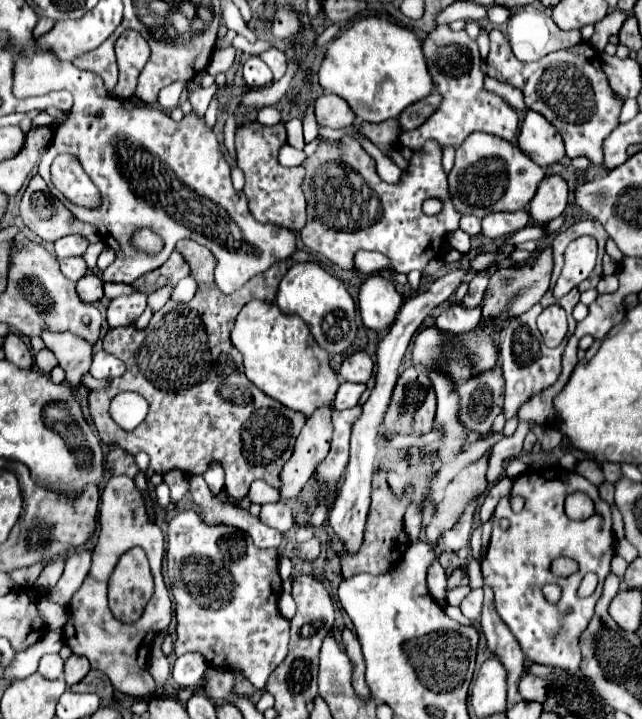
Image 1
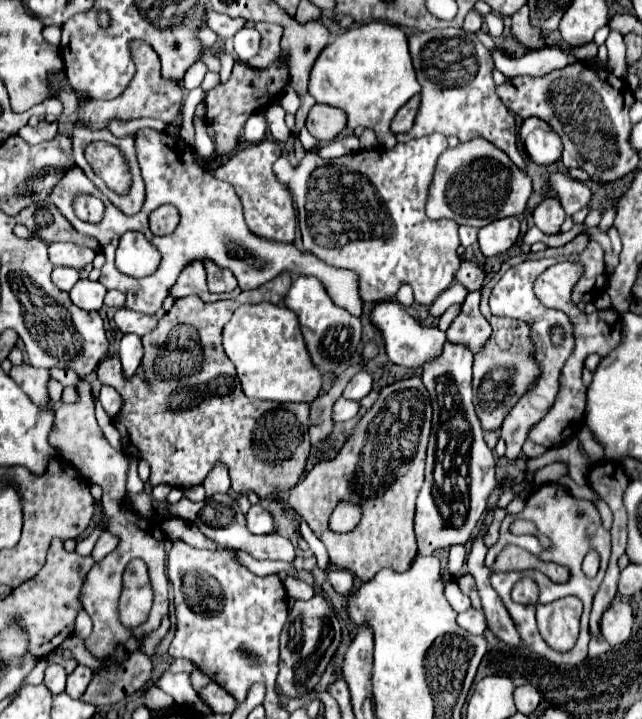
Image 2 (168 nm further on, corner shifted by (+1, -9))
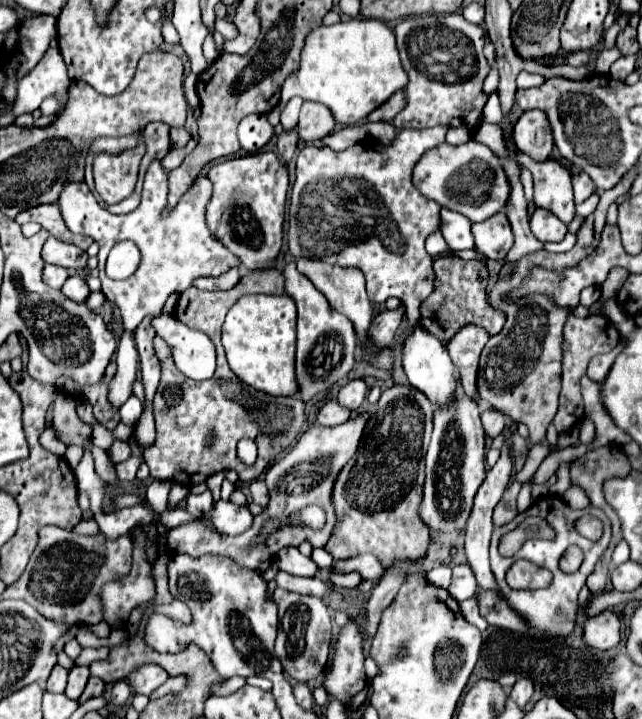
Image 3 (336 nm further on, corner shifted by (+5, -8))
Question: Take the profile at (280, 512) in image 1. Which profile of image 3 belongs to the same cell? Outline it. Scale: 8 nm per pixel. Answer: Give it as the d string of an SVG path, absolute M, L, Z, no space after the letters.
M219 501L211 509L211 521L225 535L239 535L253 525L253 515L247 507L239 507L231 501Z

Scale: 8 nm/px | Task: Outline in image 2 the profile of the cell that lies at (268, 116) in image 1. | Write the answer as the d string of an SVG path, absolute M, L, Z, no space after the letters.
M253 114L245 124L245 142L247 144L259 144L265 140L267 134L267 122L263 114Z

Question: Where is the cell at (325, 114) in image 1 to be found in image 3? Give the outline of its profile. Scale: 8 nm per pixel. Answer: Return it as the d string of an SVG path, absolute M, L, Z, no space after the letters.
M305 101L299 113L299 135L303 141L319 141L335 129L335 119L323 103Z

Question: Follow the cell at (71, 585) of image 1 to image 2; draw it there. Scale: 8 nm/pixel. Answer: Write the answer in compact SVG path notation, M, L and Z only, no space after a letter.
M103 532L101 536L99 536L99 540L97 540L97 544L95 544L95 550L93 550L93 558L99 562L99 560L103 560L109 552L113 552L115 548L117 548L117 544L119 544L119 538L115 538L115 534L111 534L111 532Z

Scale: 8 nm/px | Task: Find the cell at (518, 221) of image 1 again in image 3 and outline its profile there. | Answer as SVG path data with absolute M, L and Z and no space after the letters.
M501 211L483 223L473 223L475 247L487 257L503 261L513 247L513 233L507 215Z

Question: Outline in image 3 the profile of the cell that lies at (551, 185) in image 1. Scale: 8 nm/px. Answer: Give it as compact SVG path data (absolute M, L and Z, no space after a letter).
M537 207L531 215L531 231L539 241L561 241L567 233L567 227L551 211Z

